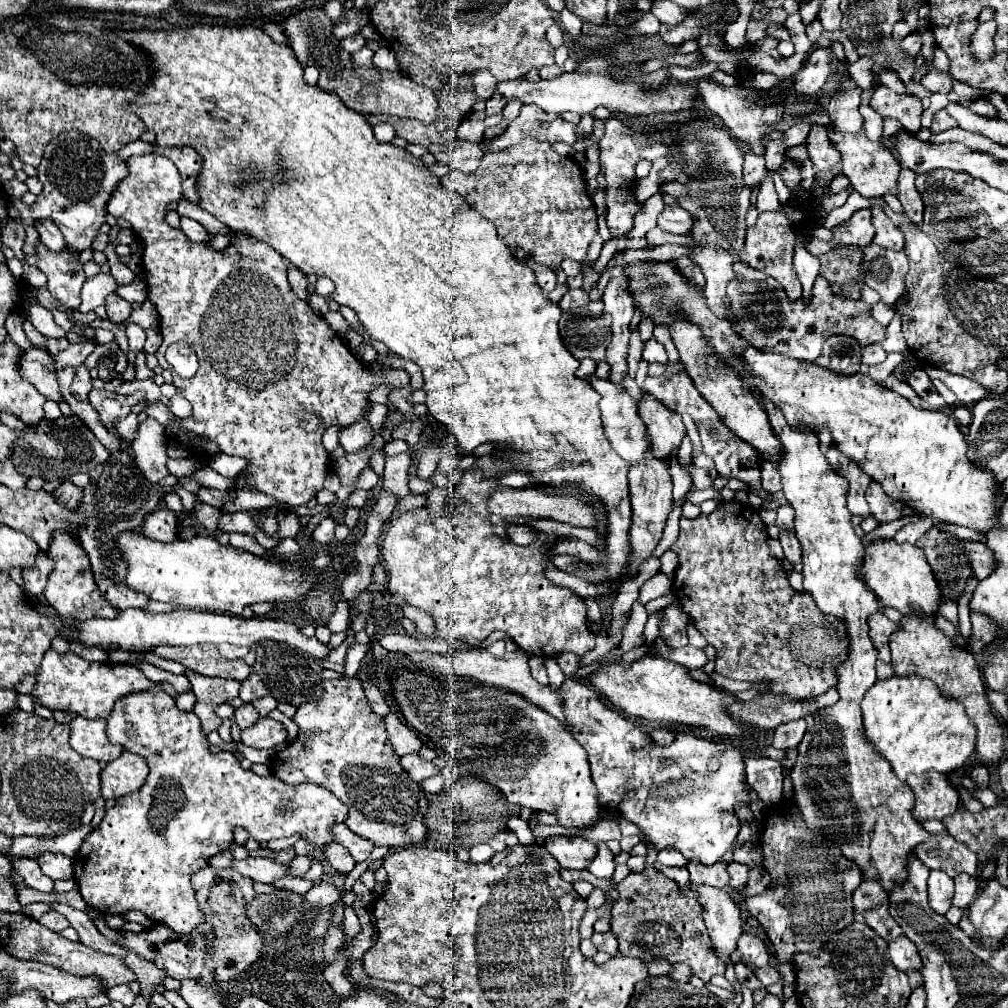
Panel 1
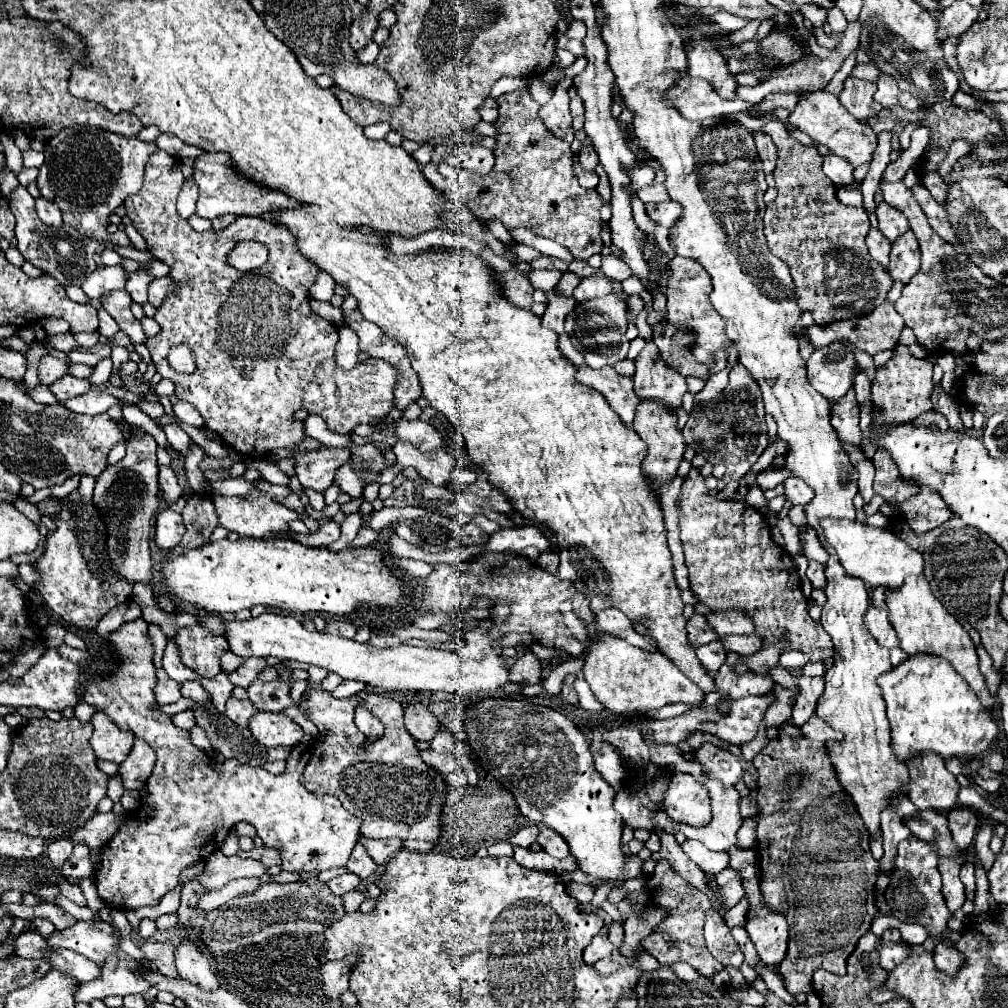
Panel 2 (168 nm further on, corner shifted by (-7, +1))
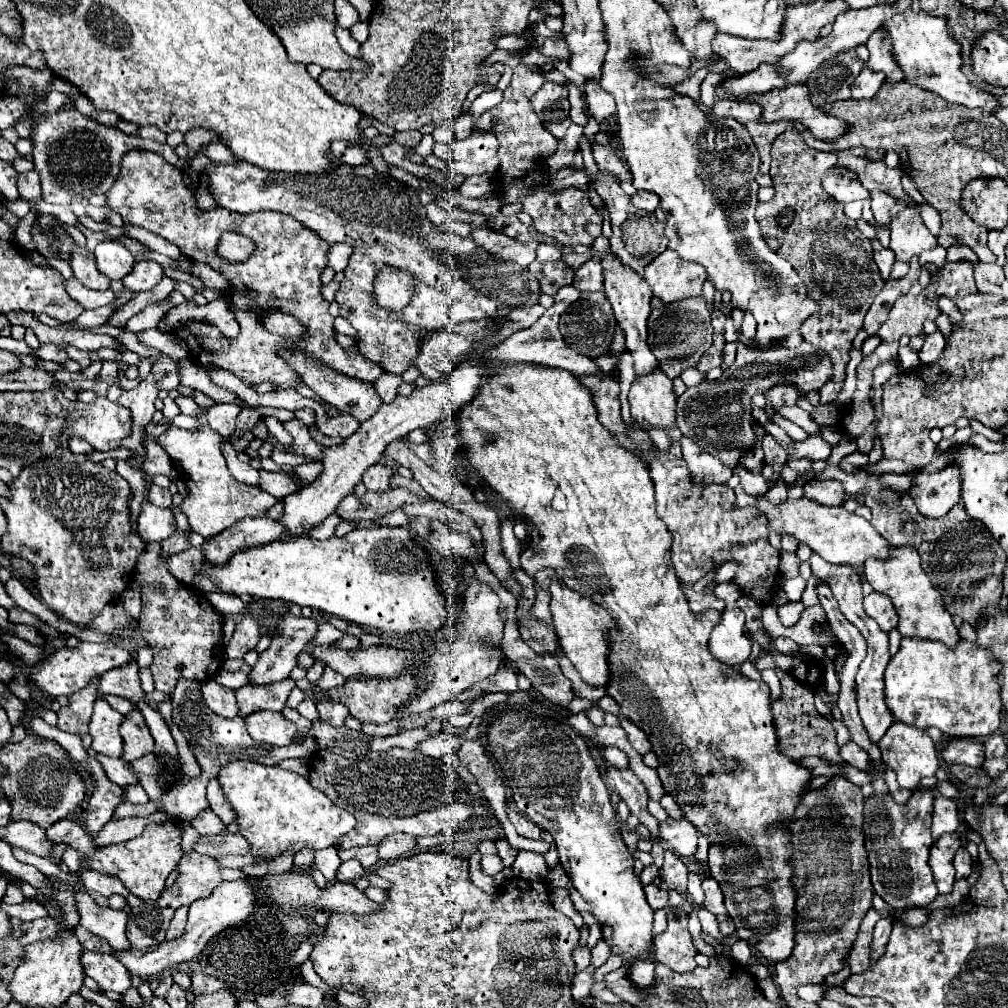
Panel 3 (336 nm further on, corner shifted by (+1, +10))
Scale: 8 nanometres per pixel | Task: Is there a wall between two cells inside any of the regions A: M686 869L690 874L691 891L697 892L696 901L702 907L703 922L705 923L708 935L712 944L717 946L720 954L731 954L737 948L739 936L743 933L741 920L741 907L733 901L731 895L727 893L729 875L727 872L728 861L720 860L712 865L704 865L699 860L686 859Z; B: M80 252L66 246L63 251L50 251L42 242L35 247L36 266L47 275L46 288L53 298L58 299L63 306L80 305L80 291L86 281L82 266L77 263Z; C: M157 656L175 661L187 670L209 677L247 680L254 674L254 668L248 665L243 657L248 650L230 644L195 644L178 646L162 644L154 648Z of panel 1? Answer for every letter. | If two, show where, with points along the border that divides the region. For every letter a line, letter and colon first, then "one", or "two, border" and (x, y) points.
A: two, border (691, 882), (697, 885), (705, 883), (725, 890)
B: one
C: two, border (216, 646), (216, 650), (226, 660), (242, 659)

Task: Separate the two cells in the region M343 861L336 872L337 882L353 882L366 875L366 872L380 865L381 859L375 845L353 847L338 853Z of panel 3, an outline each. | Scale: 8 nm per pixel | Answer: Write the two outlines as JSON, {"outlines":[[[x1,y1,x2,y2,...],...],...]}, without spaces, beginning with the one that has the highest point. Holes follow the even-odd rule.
{"outlines":[[[366,845,362,847,353,847,338,853,339,858,346,862,350,859,360,861,364,869,368,872,374,869,375,866,380,865,381,859,378,855,378,849,375,845]],[[354,859,341,863,337,871,337,882,353,882,365,876,367,872,364,866,360,864,360,861]]]}

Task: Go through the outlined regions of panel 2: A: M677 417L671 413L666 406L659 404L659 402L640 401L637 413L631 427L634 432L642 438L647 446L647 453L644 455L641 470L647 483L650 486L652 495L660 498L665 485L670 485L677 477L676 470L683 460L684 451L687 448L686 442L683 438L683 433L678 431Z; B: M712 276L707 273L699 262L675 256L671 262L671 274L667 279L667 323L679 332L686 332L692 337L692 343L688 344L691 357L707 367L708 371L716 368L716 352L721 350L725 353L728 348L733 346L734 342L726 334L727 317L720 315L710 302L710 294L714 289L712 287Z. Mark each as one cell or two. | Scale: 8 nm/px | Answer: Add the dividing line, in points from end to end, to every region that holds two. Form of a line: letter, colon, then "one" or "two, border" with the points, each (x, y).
A: one
B: one

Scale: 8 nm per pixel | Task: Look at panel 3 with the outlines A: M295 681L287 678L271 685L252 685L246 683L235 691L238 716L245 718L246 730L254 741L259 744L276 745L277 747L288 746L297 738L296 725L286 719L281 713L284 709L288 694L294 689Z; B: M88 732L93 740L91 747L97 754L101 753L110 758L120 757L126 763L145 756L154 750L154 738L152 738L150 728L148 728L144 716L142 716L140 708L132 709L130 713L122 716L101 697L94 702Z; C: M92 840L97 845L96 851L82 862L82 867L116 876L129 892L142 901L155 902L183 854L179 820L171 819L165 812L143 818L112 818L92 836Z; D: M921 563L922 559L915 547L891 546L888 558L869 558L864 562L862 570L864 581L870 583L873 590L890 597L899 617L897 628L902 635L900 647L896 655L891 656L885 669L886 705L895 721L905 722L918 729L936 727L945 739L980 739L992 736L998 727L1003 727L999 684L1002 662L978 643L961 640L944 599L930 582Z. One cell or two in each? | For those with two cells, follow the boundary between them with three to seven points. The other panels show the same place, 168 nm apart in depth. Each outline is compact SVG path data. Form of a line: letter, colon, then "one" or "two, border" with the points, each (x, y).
A: two, border (280, 712), (268, 709), (257, 710), (245, 718)
B: two, border (123, 716), (118, 728), (123, 746), (122, 757)
C: two, border (171, 819), (162, 823), (148, 824), (137, 836), (127, 841), (107, 844), (97, 848)
D: two, border (902, 636), (921, 636), (940, 640), (947, 646), (952, 646), (960, 640)

